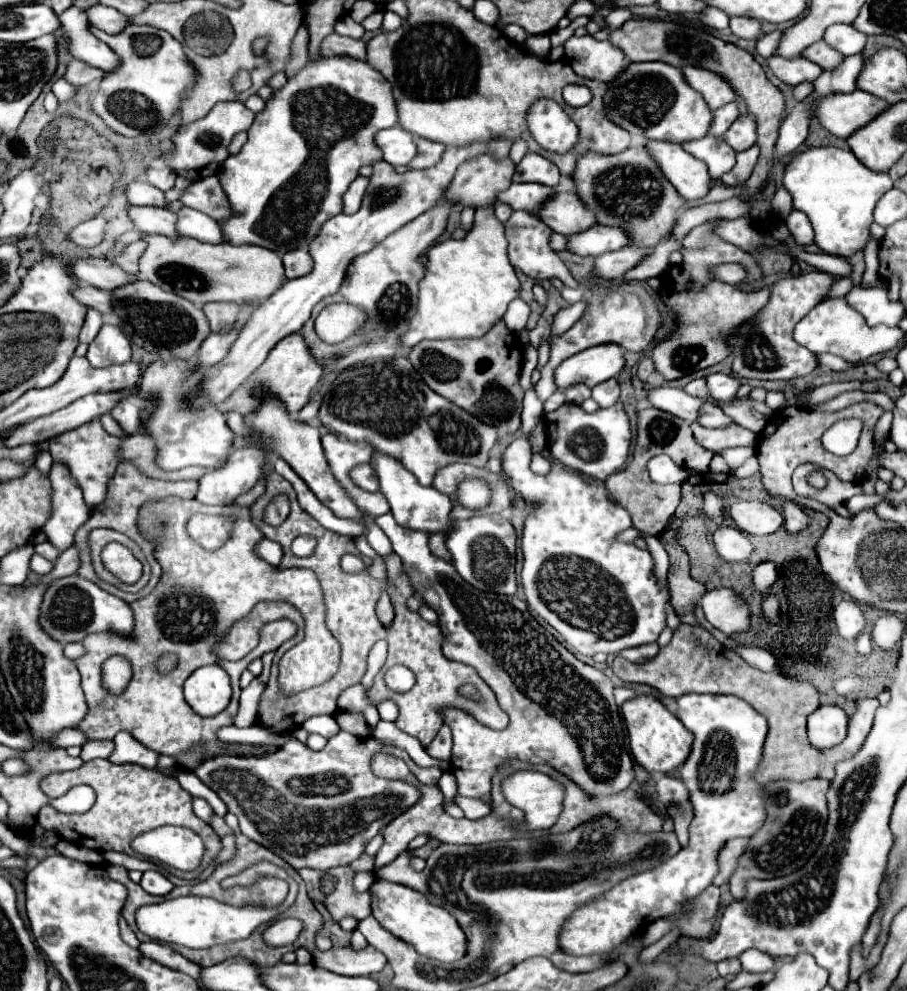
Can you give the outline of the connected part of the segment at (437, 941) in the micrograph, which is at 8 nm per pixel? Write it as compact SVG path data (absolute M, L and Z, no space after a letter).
M376 881L370 887L370 893L372 915L378 919L378 923L398 939L412 943L418 949L418 953L444 963L454 963L466 953L466 937L464 931L458 929L454 917L448 911L430 905L422 893L414 893L414 889L404 885L382 881Z

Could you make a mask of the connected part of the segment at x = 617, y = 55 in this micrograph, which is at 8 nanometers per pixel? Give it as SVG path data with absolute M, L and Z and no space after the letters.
M590 35L570 37L564 43L564 59L574 73L610 83L630 63L624 53L610 41L596 41Z

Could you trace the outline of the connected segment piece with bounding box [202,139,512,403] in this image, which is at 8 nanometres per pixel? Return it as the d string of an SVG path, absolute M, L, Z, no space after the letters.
M502 139L476 143L476 145L464 145L464 147L446 147L442 161L438 161L438 165L434 165L432 169L404 171L404 173L394 173L390 165L384 165L384 161L376 161L372 165L374 173L370 177L370 187L362 201L360 211L354 215L336 215L328 219L322 225L320 235L310 243L310 257L314 257L314 269L306 277L296 277L286 281L282 289L278 289L260 307L256 307L256 311L246 321L244 329L240 331L226 359L220 365L206 369L206 381L202 383L202 389L208 395L208 399L212 403L220 403L226 397L230 397L230 393L234 393L264 363L270 349L280 339L300 331L302 325L308 321L312 307L320 299L334 295L342 287L342 281L346 279L346 269L354 257L370 251L374 245L378 245L382 239L398 231L402 225L422 215L432 205L436 205L436 201L442 197L442 193L450 185L460 163L480 153L494 153L496 159L502 159L508 155L510 147L512 143Z

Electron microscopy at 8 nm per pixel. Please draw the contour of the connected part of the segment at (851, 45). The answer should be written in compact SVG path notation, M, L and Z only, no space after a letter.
M830 25L824 33L824 41L842 55L854 55L864 49L866 35L856 31L852 25Z

